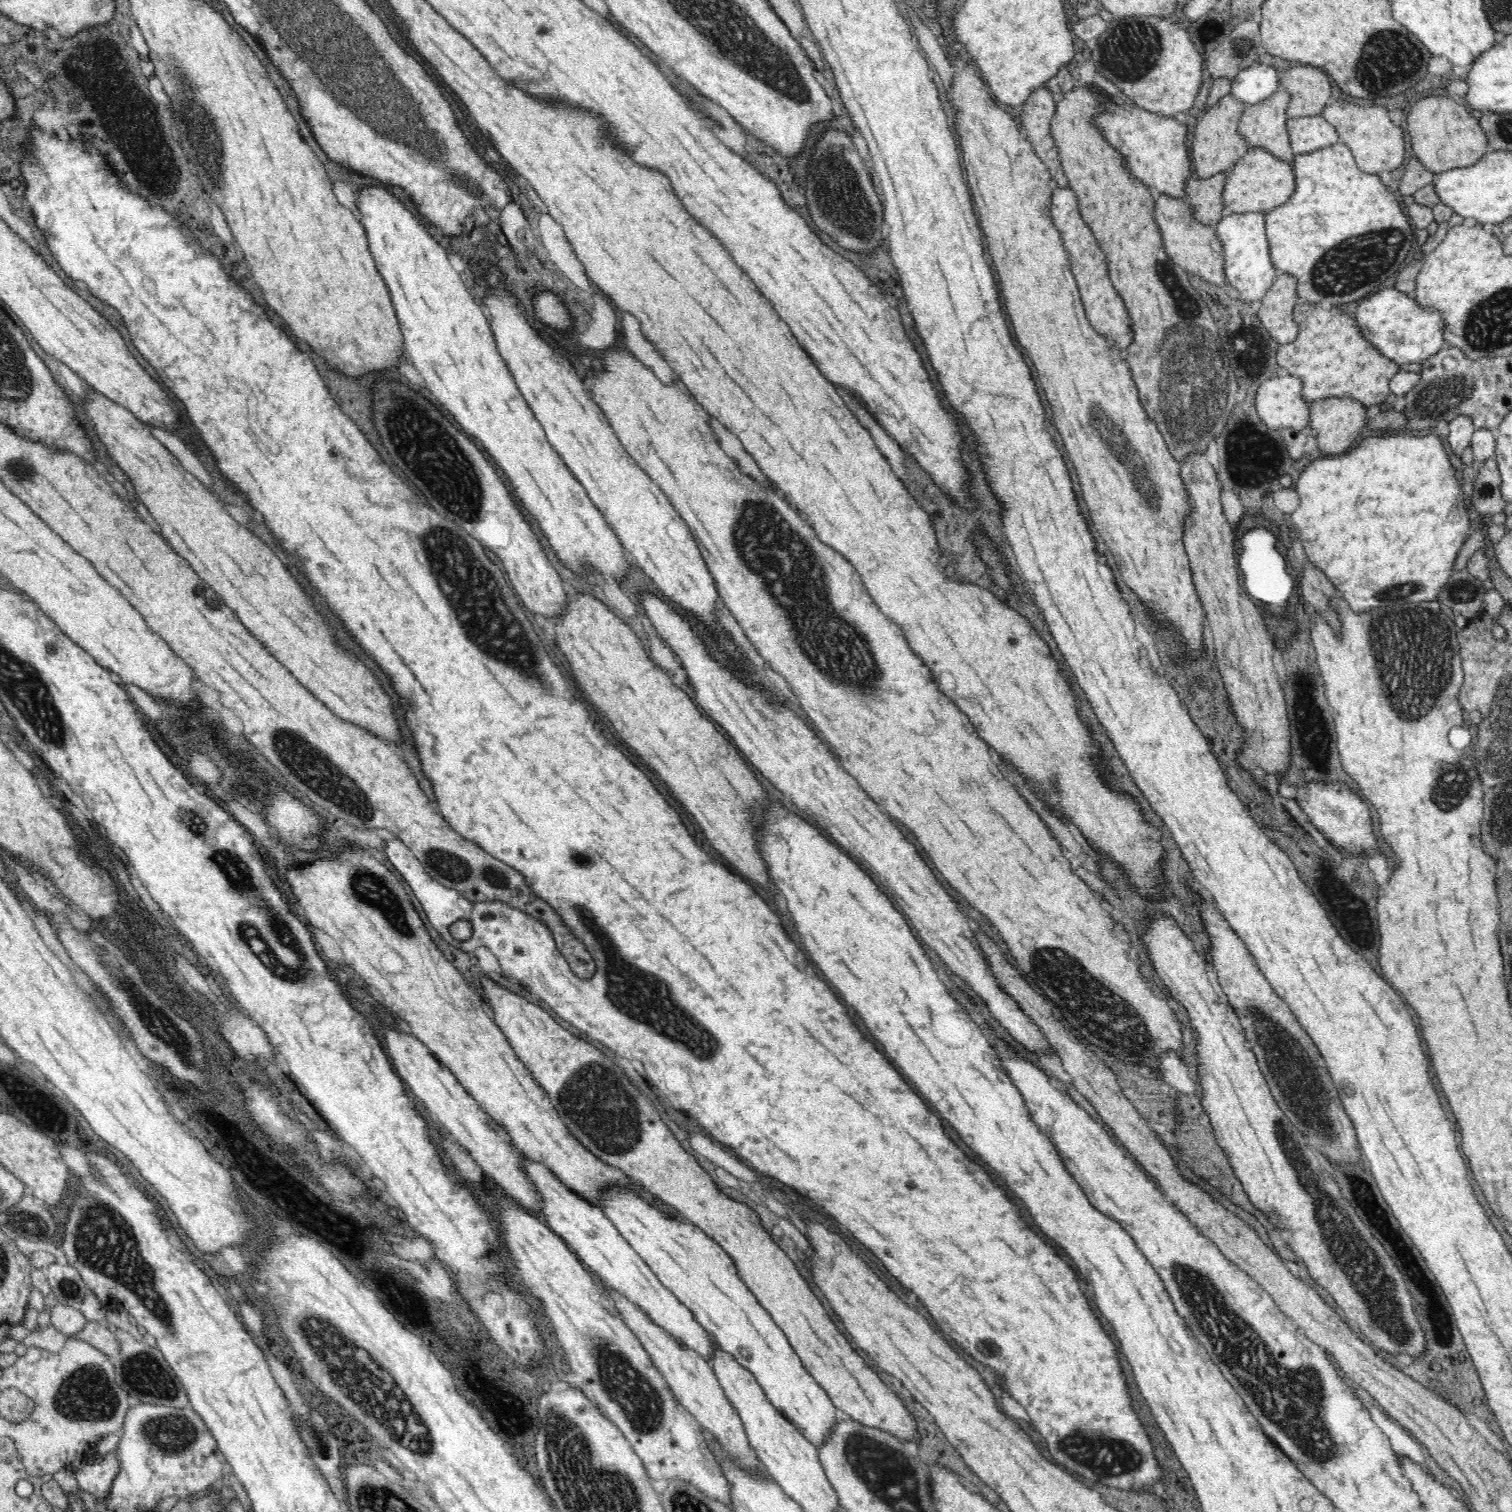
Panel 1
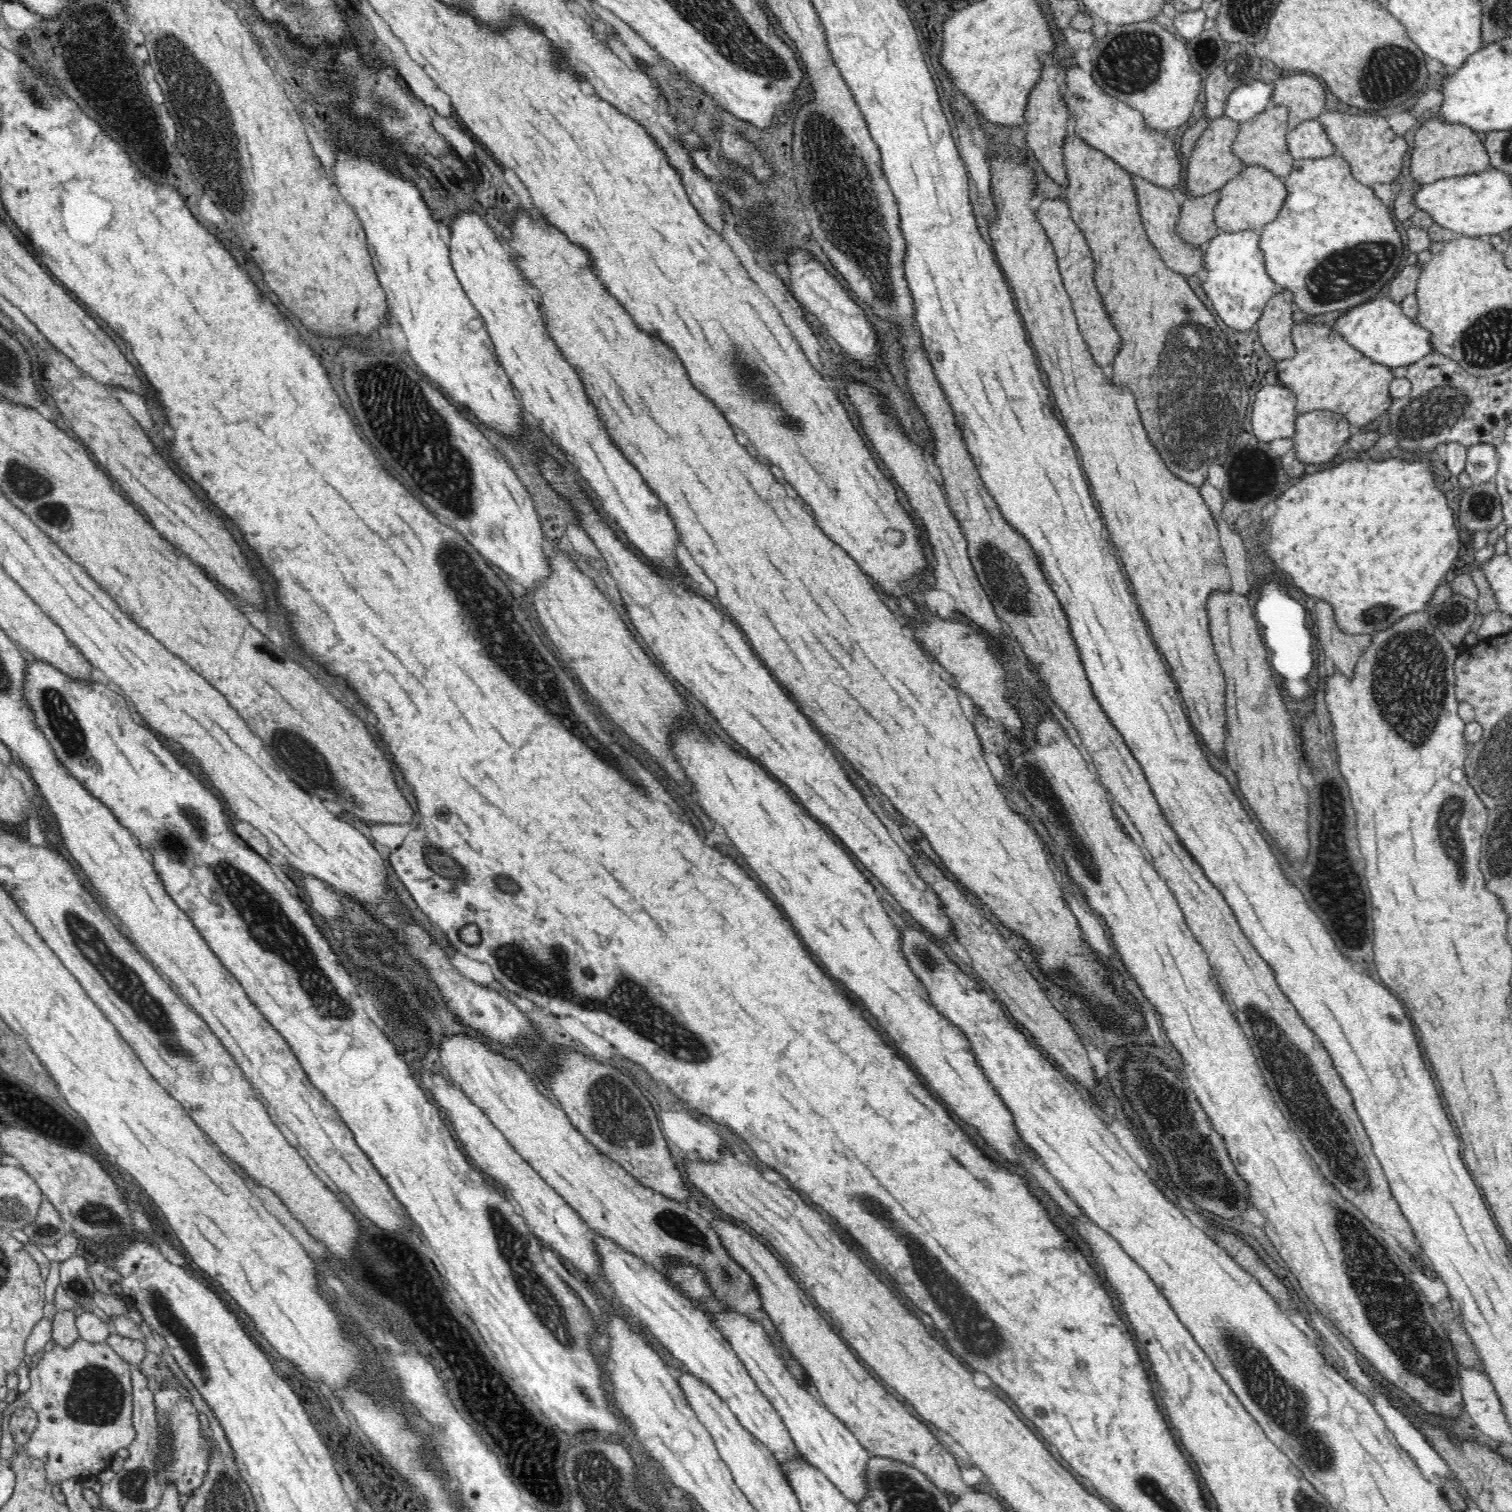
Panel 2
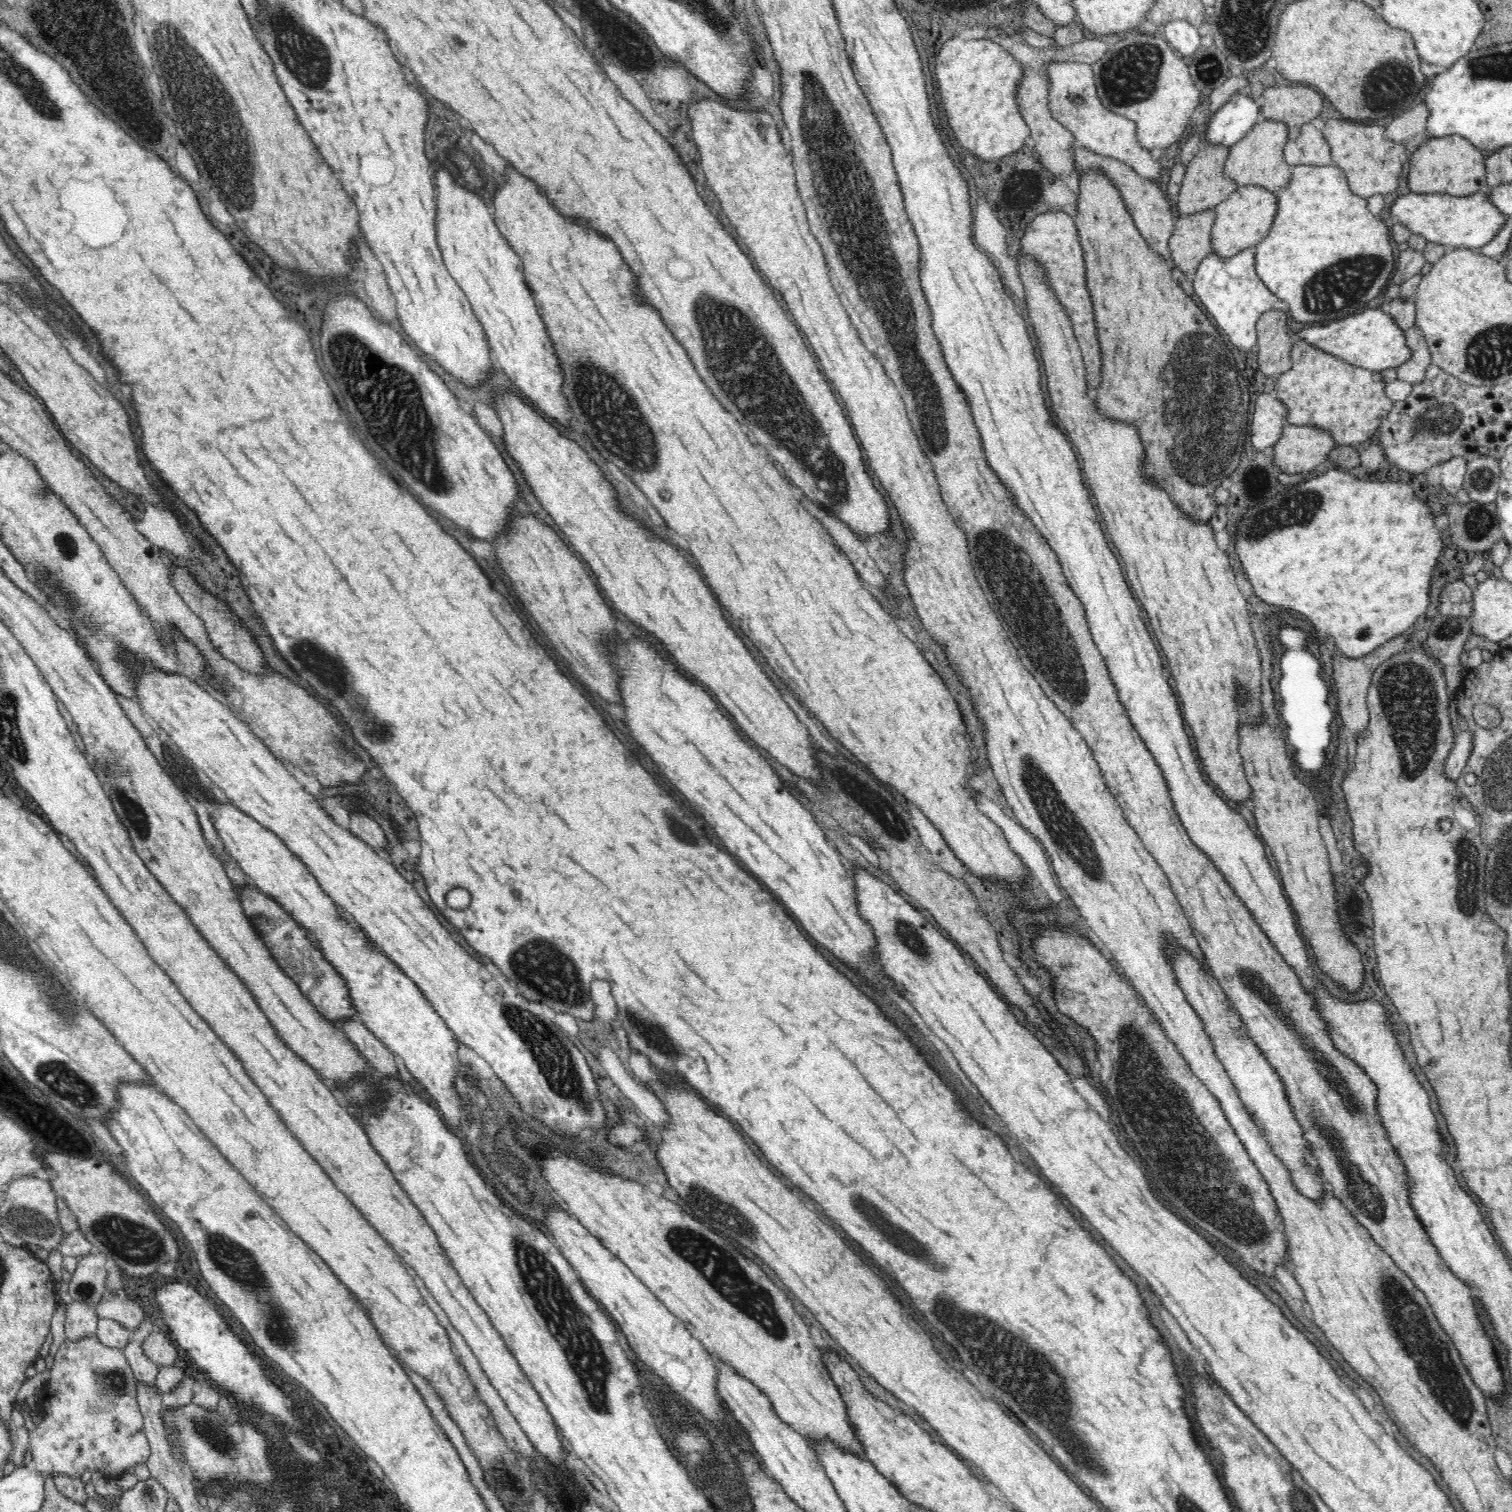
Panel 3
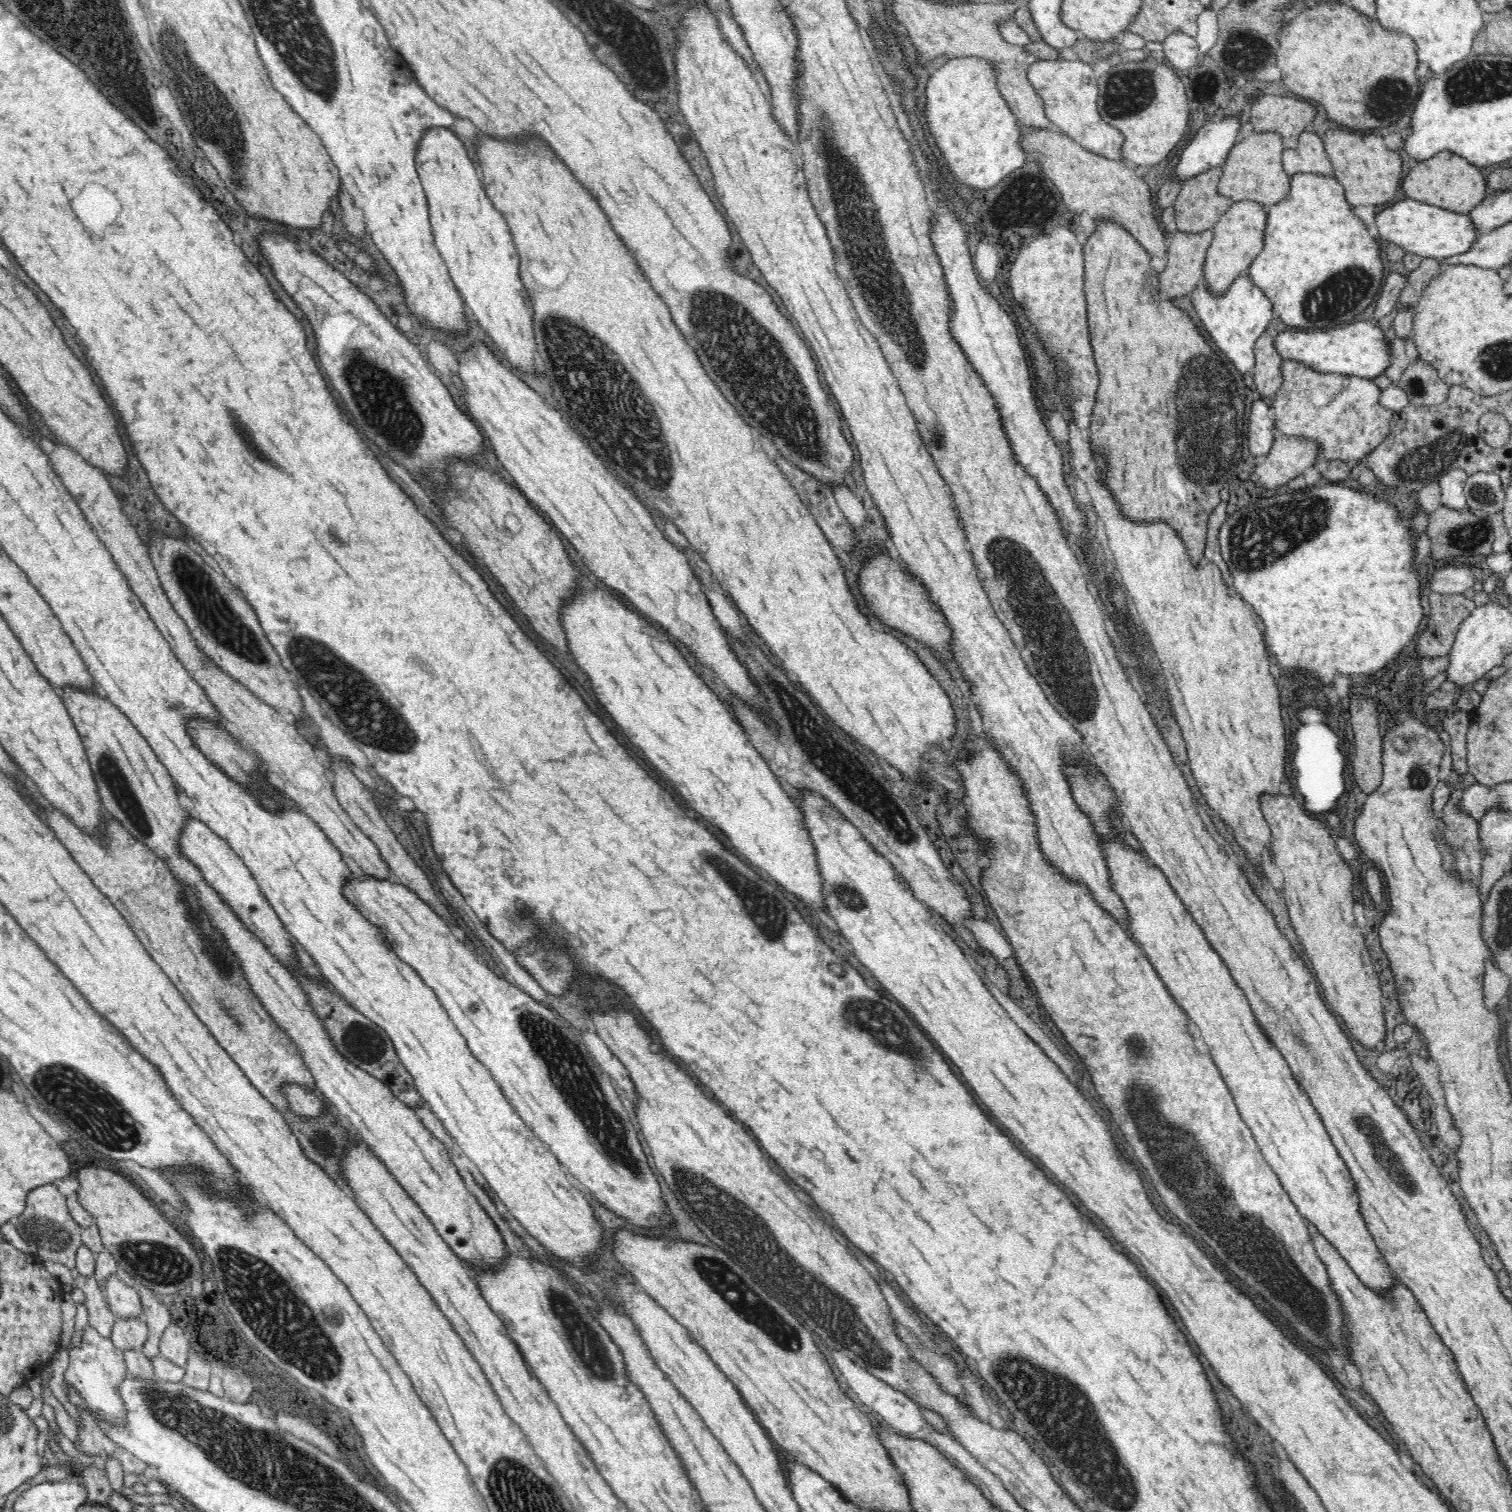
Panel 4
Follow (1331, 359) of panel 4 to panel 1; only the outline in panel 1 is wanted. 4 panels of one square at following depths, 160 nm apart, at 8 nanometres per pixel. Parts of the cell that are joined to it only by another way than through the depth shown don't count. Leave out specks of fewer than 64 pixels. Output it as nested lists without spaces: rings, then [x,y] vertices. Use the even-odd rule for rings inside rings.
[[[1391,284],[1364,298],[1366,300],[1362,300],[1354,310],[1358,325],[1362,327],[1362,333],[1392,362],[1398,365],[1421,363],[1446,346],[1445,324],[1438,307],[1420,305],[1406,291]]]

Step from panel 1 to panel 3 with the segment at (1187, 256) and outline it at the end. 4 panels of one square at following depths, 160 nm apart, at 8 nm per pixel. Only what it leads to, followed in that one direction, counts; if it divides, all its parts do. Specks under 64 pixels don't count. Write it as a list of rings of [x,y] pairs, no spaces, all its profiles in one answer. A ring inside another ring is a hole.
[[[1074,147],[1074,172],[1077,172],[1076,166],[1102,166],[1104,171],[1108,172],[1111,180],[1115,182],[1116,189],[1122,194],[1123,201],[1126,203],[1127,209],[1131,213],[1131,217],[1143,235],[1144,240],[1148,243],[1148,247],[1154,250],[1166,262],[1172,262],[1172,256],[1169,248],[1169,240],[1175,229],[1174,216],[1170,210],[1170,202],[1166,200],[1164,192],[1160,189],[1159,183],[1154,182],[1150,178],[1144,179],[1139,176],[1131,166],[1125,162],[1117,161],[1108,157],[1101,157],[1094,152],[1084,150],[1082,147]]]

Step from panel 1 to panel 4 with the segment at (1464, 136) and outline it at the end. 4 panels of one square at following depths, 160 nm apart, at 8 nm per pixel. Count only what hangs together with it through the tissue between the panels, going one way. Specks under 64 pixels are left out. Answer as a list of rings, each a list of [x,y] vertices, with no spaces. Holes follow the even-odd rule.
[[[1448,150],[1437,152],[1436,155],[1426,158],[1426,162],[1416,164],[1402,182],[1402,190],[1407,198],[1464,213],[1469,213],[1484,200],[1487,195],[1486,188],[1486,179],[1479,168],[1468,163],[1463,156]]]

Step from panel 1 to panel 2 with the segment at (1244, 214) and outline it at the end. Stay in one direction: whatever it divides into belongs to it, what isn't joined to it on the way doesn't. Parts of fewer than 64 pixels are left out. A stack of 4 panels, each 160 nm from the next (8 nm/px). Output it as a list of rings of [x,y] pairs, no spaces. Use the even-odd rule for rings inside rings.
[[[1252,227],[1224,230],[1206,244],[1206,277],[1201,278],[1202,286],[1220,318],[1236,332],[1246,332],[1257,324],[1267,300],[1282,290],[1267,273],[1259,236],[1260,232]]]

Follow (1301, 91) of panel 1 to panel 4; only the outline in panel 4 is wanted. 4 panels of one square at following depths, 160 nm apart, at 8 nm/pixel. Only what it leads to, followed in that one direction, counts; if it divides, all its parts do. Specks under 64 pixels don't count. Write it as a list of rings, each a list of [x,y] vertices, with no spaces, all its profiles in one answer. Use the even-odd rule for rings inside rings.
[[[1262,96],[1253,100],[1252,108],[1250,108],[1250,124],[1256,132],[1276,131],[1283,136],[1283,144],[1285,149],[1296,148],[1298,146],[1299,137],[1310,129],[1317,111],[1314,106],[1300,102],[1300,100],[1292,100],[1286,96]]]

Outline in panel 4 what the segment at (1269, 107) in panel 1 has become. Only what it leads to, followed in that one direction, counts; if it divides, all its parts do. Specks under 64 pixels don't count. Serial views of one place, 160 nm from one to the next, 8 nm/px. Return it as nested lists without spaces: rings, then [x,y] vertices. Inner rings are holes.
[[[1264,131],[1250,134],[1242,142],[1233,146],[1222,166],[1222,178],[1219,183],[1219,193],[1231,198],[1233,202],[1241,199],[1256,199],[1268,208],[1273,203],[1280,202],[1289,192],[1291,176],[1284,171],[1283,136],[1276,131]]]

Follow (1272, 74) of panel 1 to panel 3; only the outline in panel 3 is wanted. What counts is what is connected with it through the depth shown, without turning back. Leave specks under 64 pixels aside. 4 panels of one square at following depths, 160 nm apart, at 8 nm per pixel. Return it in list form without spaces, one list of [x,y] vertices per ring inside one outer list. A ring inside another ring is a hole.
[[[1237,90],[1222,105],[1216,114],[1209,118],[1208,132],[1204,134],[1204,144],[1225,144],[1231,148],[1237,144],[1261,119],[1261,112],[1254,100],[1242,96]]]

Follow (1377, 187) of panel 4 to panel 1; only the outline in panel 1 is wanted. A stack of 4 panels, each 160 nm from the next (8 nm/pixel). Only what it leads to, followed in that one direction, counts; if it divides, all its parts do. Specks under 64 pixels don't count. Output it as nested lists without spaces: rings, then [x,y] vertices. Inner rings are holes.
[[[1331,99],[1321,116],[1339,132],[1340,142],[1352,152],[1360,171],[1378,175],[1393,171],[1404,162],[1405,144],[1402,128],[1395,126],[1384,106],[1360,106]]]

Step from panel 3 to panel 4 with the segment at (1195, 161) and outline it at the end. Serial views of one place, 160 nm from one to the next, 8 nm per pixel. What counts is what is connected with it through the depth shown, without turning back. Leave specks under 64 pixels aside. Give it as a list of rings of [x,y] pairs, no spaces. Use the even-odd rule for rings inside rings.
[[[1222,166],[1188,178],[1181,186],[1173,206],[1178,231],[1202,231],[1212,229],[1233,200],[1219,193]]]

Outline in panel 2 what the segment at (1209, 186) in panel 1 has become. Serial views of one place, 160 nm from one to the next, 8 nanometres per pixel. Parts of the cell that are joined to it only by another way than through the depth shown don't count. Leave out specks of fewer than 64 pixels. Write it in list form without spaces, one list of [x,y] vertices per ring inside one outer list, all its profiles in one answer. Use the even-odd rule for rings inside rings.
[[[1212,191],[1204,195],[1188,195],[1181,198],[1178,233],[1188,243],[1206,248],[1206,244],[1219,232],[1215,223],[1215,208],[1219,201],[1219,192]]]

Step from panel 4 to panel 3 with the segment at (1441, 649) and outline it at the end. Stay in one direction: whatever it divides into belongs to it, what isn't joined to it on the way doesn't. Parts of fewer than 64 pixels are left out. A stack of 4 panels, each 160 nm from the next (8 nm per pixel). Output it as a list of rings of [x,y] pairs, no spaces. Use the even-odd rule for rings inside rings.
[[[1462,579],[1450,582],[1440,594],[1439,617],[1470,618],[1474,610],[1473,592]]]

